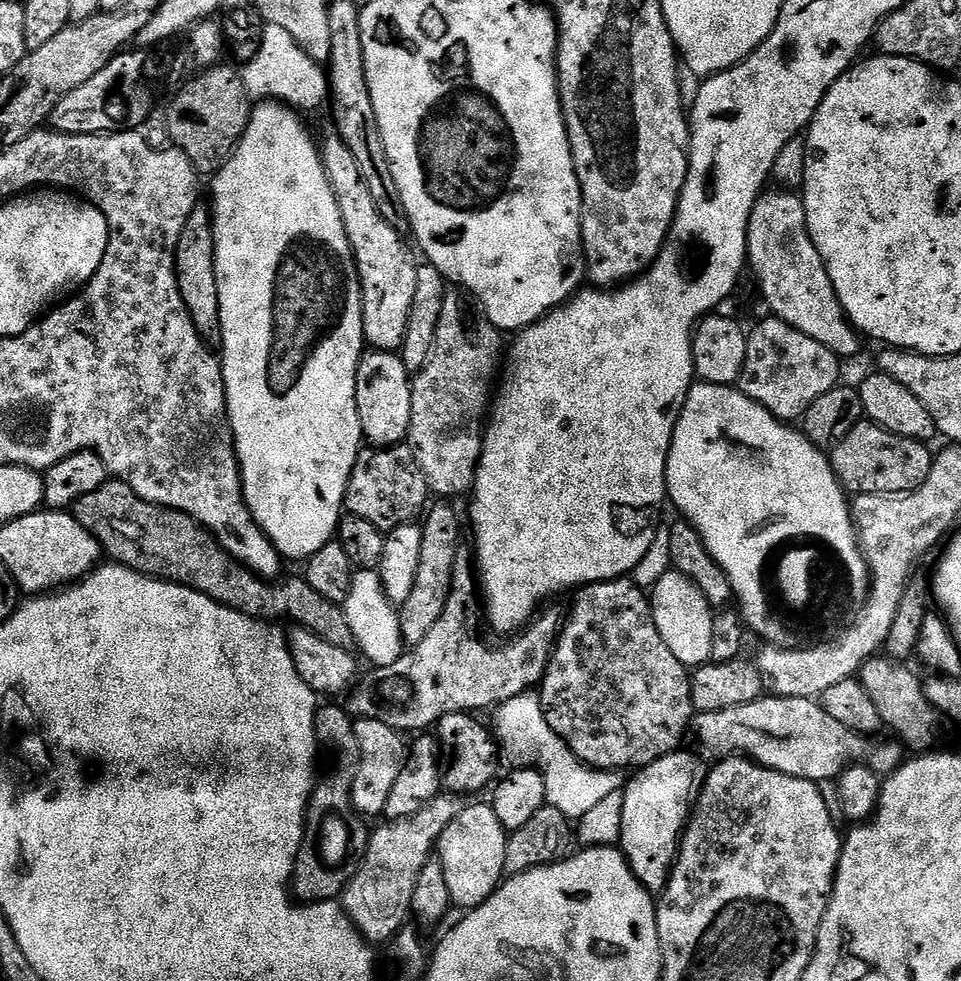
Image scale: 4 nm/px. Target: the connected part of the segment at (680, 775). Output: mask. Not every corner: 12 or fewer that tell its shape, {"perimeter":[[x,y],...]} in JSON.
{"perimeter":[[668,752],[623,789],[618,847],[663,892],[706,764]]}

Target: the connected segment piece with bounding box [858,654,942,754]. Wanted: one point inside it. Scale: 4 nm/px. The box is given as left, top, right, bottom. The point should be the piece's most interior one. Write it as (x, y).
(898, 695)

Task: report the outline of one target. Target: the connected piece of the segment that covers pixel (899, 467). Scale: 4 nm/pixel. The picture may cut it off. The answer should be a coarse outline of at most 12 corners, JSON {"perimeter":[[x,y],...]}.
{"perimeter":[[871,422],[831,449],[849,493],[912,492],[934,456],[927,443]]}

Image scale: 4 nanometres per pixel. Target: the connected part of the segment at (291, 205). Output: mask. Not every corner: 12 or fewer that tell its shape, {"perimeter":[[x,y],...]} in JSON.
{"perimeter":[[260,102],[212,180],[228,424],[285,561],[364,435],[321,149]]}

